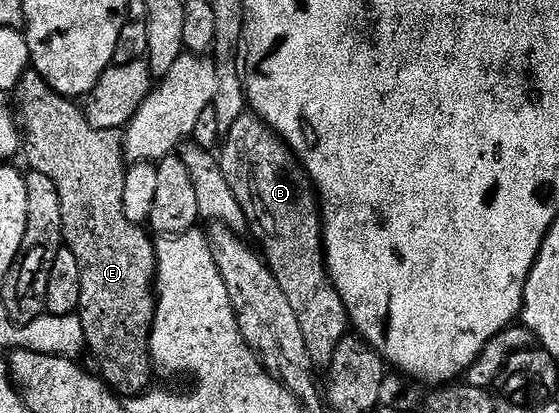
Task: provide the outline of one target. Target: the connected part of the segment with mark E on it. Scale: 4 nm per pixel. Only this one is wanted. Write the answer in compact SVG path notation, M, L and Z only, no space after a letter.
M36 70L24 73L16 88L17 95L16 111L20 116L29 170L52 177L56 193L60 193L62 238L80 267L80 303L76 315L82 320L89 354L94 354L95 361L102 366L101 378L111 391L122 397L140 395L151 390L150 378L156 375L150 357L150 330L154 324L158 262L151 232L124 217L124 177L128 160L123 132L96 129L87 121L85 110L74 104L77 102L73 98L56 93Z

